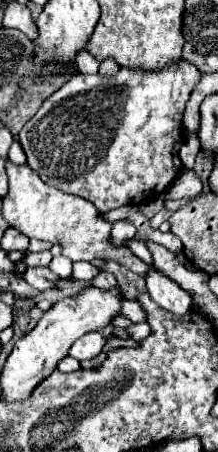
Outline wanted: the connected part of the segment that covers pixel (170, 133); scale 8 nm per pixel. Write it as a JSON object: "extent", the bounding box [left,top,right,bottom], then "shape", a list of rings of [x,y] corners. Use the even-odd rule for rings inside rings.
{"extent":[18,61,200,213],"shape":[[[186,61],[156,71],[120,69],[114,77],[74,75],[52,93],[38,113],[20,129],[18,139],[28,157],[28,167],[50,187],[92,201],[100,213],[122,205],[138,205],[162,195],[182,171],[182,161],[178,157],[184,143],[182,113],[198,79],[200,71]]]}

